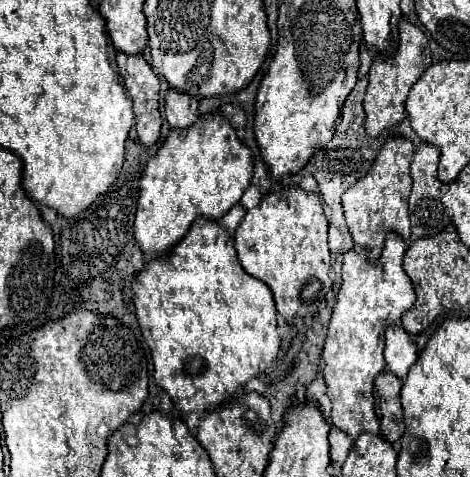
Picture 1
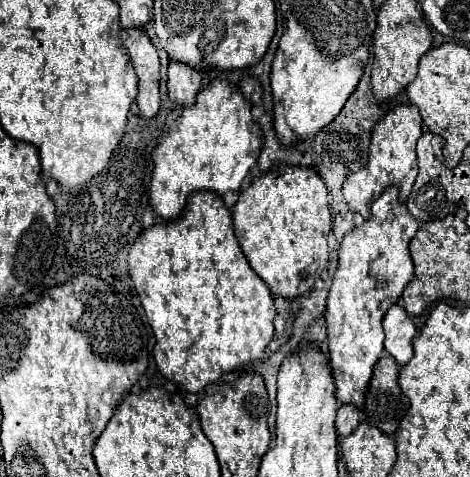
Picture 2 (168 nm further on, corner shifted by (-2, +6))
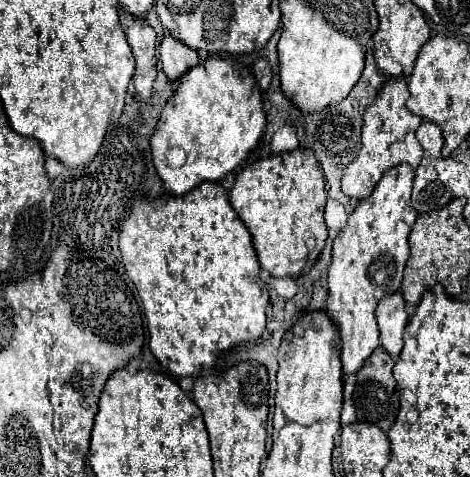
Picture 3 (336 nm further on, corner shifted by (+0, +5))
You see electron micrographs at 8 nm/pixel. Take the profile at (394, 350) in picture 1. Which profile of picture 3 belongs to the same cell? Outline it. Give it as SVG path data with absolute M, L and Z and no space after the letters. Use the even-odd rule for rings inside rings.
M395 291L387 297L383 297L377 305L375 315L377 315L377 325L379 325L379 343L395 359L401 353L403 331L405 331L405 323L409 319L401 291Z

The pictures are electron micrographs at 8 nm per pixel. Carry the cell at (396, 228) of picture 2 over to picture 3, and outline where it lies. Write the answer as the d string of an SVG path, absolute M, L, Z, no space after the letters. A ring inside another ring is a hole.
M407 163L385 171L373 193L357 203L347 225L333 239L333 261L327 273L327 313L341 333L341 363L345 375L361 369L361 363L365 363L371 351L379 345L379 329L375 321L377 299L401 287L403 269L409 259L407 237L417 219L417 211L411 207L413 177L415 171Z

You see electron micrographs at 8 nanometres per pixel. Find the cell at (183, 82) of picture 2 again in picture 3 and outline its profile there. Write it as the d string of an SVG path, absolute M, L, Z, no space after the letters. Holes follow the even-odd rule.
M165 33L163 41L159 45L159 59L161 59L165 75L173 81L173 85L177 85L177 79L189 67L193 67L193 63L199 63L197 51L193 47L181 43L179 39L175 39L171 33Z

